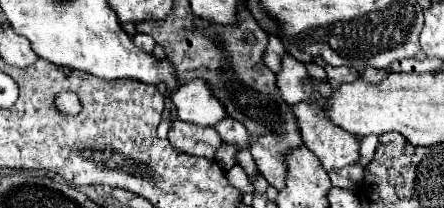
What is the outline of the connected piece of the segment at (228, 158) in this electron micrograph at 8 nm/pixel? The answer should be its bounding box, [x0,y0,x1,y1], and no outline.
[216,145,238,169]

